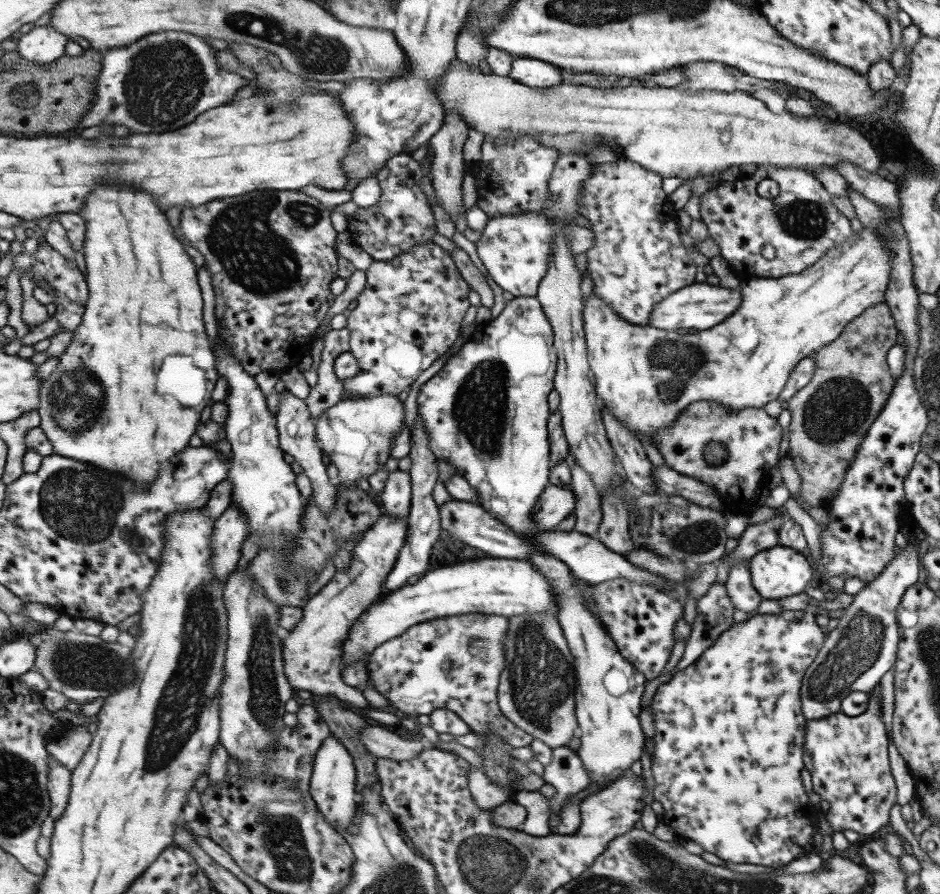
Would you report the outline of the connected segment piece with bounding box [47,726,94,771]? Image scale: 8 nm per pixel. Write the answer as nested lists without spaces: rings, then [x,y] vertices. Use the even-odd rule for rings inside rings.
[[[85,726],[75,727],[47,745],[51,755],[63,763],[69,770],[75,770],[89,751],[94,735],[89,734]]]

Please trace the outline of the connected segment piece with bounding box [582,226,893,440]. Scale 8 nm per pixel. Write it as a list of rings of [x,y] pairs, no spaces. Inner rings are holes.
[[[862,227],[858,234],[851,232],[847,241],[829,249],[823,256],[819,256],[818,260],[811,264],[811,267],[805,268],[802,272],[793,275],[783,276],[777,279],[771,278],[755,278],[749,280],[741,286],[741,303],[727,319],[716,324],[707,330],[696,331],[695,333],[677,334],[675,331],[663,330],[660,328],[647,326],[637,326],[636,324],[629,324],[626,320],[621,319],[613,309],[593,295],[593,292],[583,303],[582,307],[582,327],[584,330],[584,343],[586,346],[587,362],[589,363],[589,371],[591,379],[593,380],[594,391],[599,404],[606,408],[621,424],[627,427],[627,430],[636,438],[645,438],[650,440],[654,434],[658,434],[658,430],[668,428],[670,424],[680,415],[680,412],[686,410],[693,402],[700,400],[712,400],[720,404],[726,410],[743,410],[744,408],[762,408],[778,398],[778,394],[787,381],[787,376],[791,374],[797,364],[802,358],[812,356],[812,354],[822,346],[829,344],[835,340],[842,328],[850,321],[859,316],[863,310],[871,307],[871,304],[881,304],[885,300],[885,292],[887,284],[889,284],[889,276],[891,276],[891,251],[889,251],[890,237],[879,235],[873,230]]]

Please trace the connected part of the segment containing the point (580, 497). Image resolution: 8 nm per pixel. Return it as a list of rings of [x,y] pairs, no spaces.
[[[575,462],[570,468],[570,490],[574,494],[573,515],[575,523],[572,528],[589,537],[595,537],[600,524],[600,499],[587,473]]]

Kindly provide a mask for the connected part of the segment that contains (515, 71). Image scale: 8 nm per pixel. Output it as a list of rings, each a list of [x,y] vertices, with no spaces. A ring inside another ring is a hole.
[[[531,57],[513,58],[507,76],[519,84],[537,88],[552,87],[566,81],[563,70]]]

